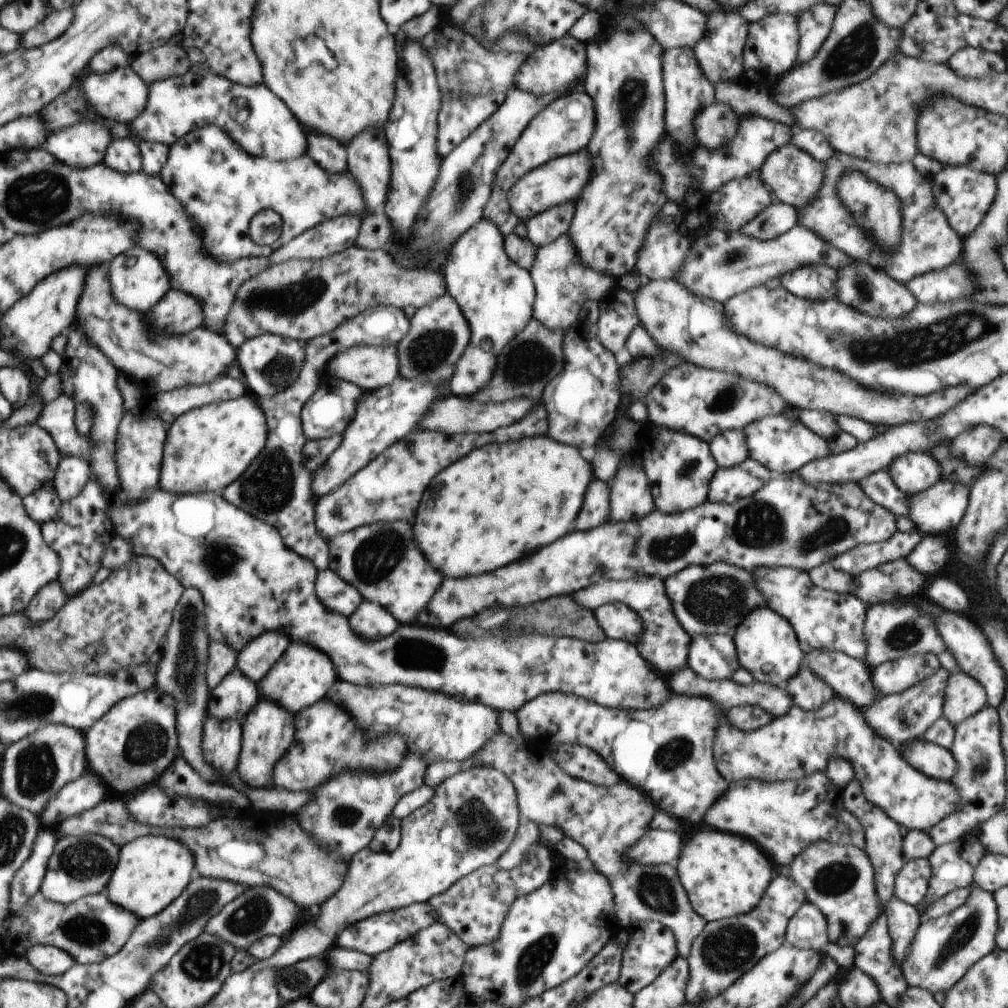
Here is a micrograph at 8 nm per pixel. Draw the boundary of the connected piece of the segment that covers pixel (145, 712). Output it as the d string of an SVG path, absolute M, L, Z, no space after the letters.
M153 688L152 692L142 691L119 701L104 717L84 732L88 769L99 774L104 782L108 781L110 789L124 792L124 796L133 794L138 790L138 786L150 784L158 770L166 770L172 764L178 748L176 722L178 722L178 712L176 712L175 700L171 695L164 694L156 688Z

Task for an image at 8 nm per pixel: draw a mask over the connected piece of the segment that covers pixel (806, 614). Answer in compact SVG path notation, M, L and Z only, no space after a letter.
M761 566L752 570L752 572L755 572L755 584L763 595L764 604L775 610L792 625L804 650L826 649L864 660L867 644L864 638L863 626L868 606L863 600L860 600L854 594L838 594L820 588L810 580L809 573L792 567Z

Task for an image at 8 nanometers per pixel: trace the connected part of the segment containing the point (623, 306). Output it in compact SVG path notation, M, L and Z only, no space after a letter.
M616 284L597 302L597 337L614 355L625 347L630 333L640 324L633 295Z

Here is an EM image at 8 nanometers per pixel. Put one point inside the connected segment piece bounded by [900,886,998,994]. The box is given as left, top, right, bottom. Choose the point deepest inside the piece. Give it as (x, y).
(944, 949)

